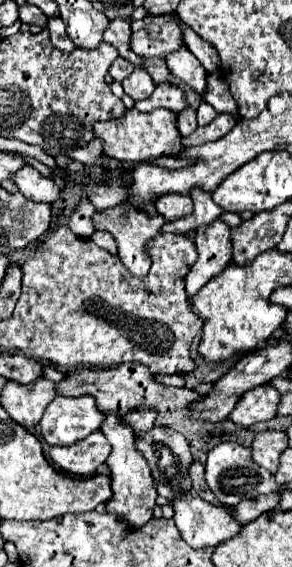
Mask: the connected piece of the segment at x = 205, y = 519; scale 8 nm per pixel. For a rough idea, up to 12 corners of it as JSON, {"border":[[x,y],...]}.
{"border":[[196,494],[174,500],[174,522],[196,550],[216,548],[242,526]]}

